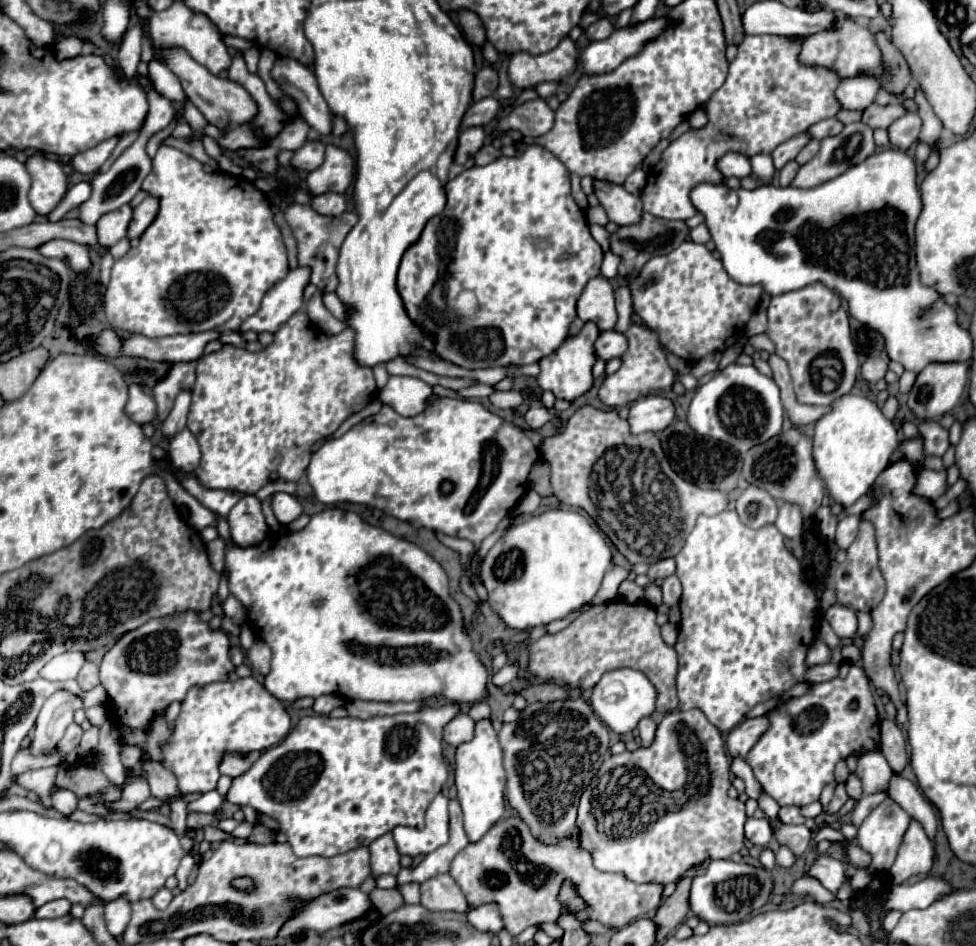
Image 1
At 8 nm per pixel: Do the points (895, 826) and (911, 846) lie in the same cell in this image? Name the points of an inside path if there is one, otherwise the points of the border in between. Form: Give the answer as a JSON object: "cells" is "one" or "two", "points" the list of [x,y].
{"cells":"two","points":[[888,872],[896,862],[898,849],[911,820]]}

